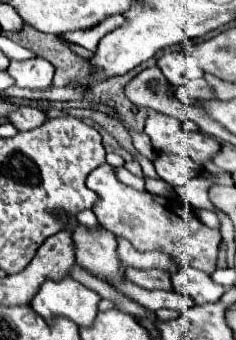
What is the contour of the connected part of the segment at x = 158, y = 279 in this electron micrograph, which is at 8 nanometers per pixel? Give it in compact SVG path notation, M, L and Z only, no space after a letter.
M125 267L127 273L125 277L133 283L137 283L143 289L163 289L163 291L173 291L171 285L171 275L161 269L149 269L149 271L139 271L133 267Z

